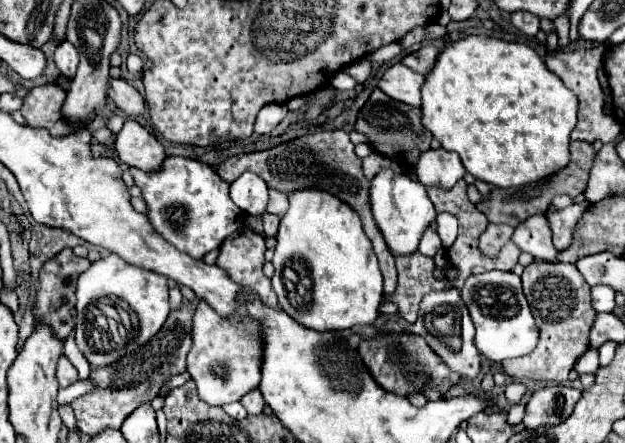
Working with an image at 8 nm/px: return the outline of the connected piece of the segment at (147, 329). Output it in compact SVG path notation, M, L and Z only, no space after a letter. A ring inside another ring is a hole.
M105 254L97 262L93 262L87 272L83 272L79 276L79 280L77 280L77 306L75 308L79 310L79 314L85 314L87 306L91 302L95 302L97 298L105 298L105 296L123 298L131 306L131 310L137 312L137 316L139 316L139 338L135 338L135 342L133 342L135 348L145 344L165 324L165 320L169 316L167 278L163 278L161 274L155 274L151 270L131 266L129 262L125 262L117 254Z

